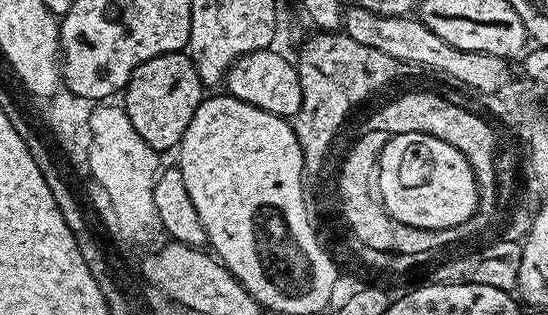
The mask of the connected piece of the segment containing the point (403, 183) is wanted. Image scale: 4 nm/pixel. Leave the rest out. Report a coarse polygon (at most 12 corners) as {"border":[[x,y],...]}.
{"border":[[392,135],[377,194],[397,221],[469,221],[479,184],[453,145]]}

